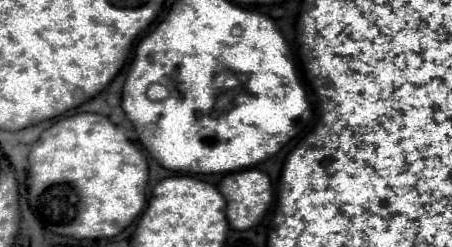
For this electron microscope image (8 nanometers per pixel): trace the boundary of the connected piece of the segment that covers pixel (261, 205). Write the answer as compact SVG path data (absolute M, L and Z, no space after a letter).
M258 168L227 174L219 190L227 200L227 220L235 230L249 230L259 224L274 194L269 176Z

